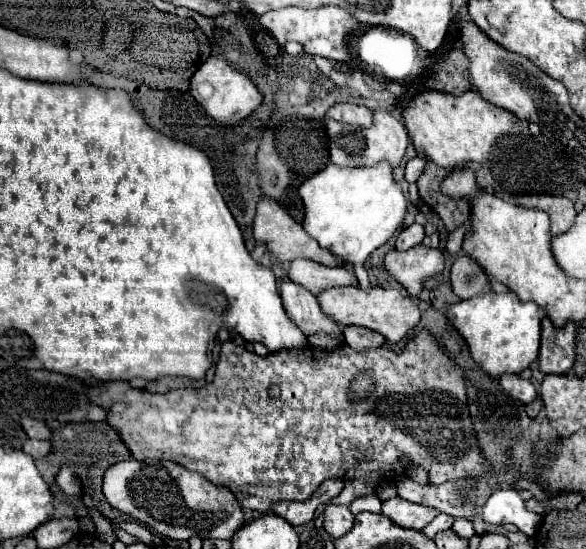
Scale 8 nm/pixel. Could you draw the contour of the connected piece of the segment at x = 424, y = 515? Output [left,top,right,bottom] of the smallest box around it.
[382,497,440,531]

